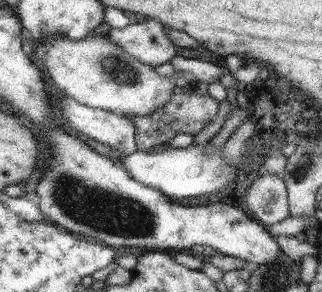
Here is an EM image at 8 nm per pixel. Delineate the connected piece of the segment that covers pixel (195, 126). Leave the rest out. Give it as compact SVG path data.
M191 85L188 87L177 87L173 89L171 98L165 105L153 110L147 116L133 116L133 127L135 127L135 148L137 151L145 151L158 145L163 145L171 140L178 132L190 134L192 137L205 128L207 122L211 122L217 114L217 101L209 95L197 95L192 90Z

